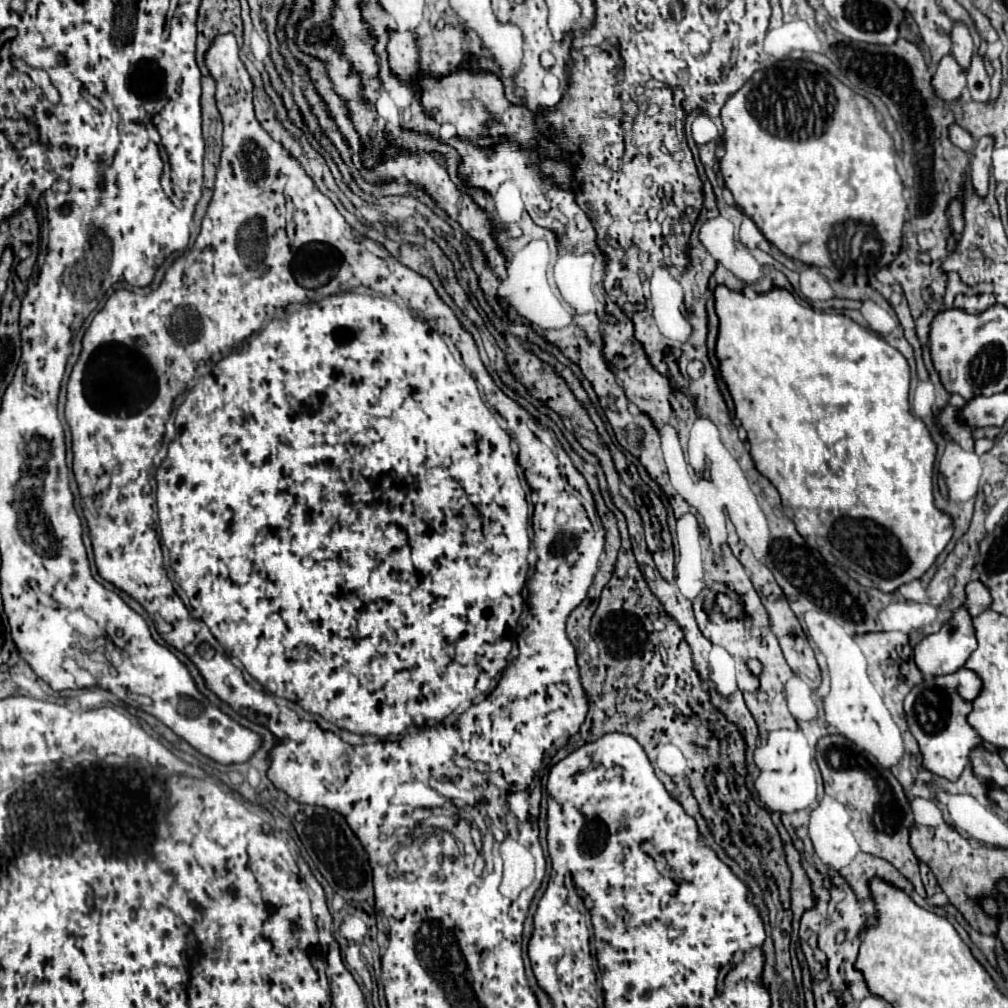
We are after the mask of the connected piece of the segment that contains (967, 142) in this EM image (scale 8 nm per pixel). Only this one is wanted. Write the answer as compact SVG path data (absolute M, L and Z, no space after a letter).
M950 124L948 138L950 138L950 142L952 142L954 146L962 148L964 152L972 152L972 148L974 148L974 138L972 138L964 128L960 128L958 124Z

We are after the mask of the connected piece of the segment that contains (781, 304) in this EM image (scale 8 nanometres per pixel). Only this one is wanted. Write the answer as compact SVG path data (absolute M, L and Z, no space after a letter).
M716 286L714 290L714 306L718 314L718 338L716 338L716 358L720 358L720 376L734 400L734 416L740 420L742 428L748 432L750 456L762 476L766 476L772 486L778 490L784 508L792 510L792 520L796 524L798 534L806 540L806 544L818 550L826 560L834 556L840 566L862 586L872 586L882 592L896 592L902 584L918 580L936 560L936 556L944 550L948 540L952 538L952 520L948 514L940 512L934 506L932 494L932 470L936 460L936 444L932 442L928 428L924 422L910 412L908 406L908 386L910 386L910 368L906 358L892 348L880 336L874 336L854 320L842 314L828 314L814 310L810 306L802 306L796 298L784 288L770 288L768 292L758 294L756 298L748 298L742 292L734 292L726 286Z

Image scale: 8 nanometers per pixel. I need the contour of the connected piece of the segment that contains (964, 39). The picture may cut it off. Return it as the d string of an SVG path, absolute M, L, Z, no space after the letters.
M954 24L952 28L952 58L962 66L962 70L970 68L970 58L974 56L974 44L968 34L968 28L962 24Z

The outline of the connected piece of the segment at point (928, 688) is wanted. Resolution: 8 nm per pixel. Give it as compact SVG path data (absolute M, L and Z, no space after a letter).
M960 668L954 674L926 678L906 696L906 722L922 750L922 766L932 774L952 782L958 780L962 770L968 766L970 752L982 744L982 738L966 722L966 716L972 710L972 700L978 696L980 686L982 682L972 670Z

